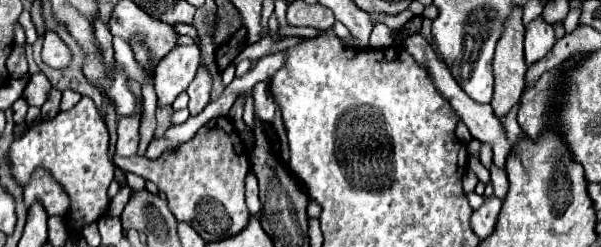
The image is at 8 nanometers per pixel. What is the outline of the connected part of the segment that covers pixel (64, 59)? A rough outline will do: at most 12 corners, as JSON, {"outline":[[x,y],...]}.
{"outline":[[47,32],[41,58],[65,68],[71,52],[55,32]]}

